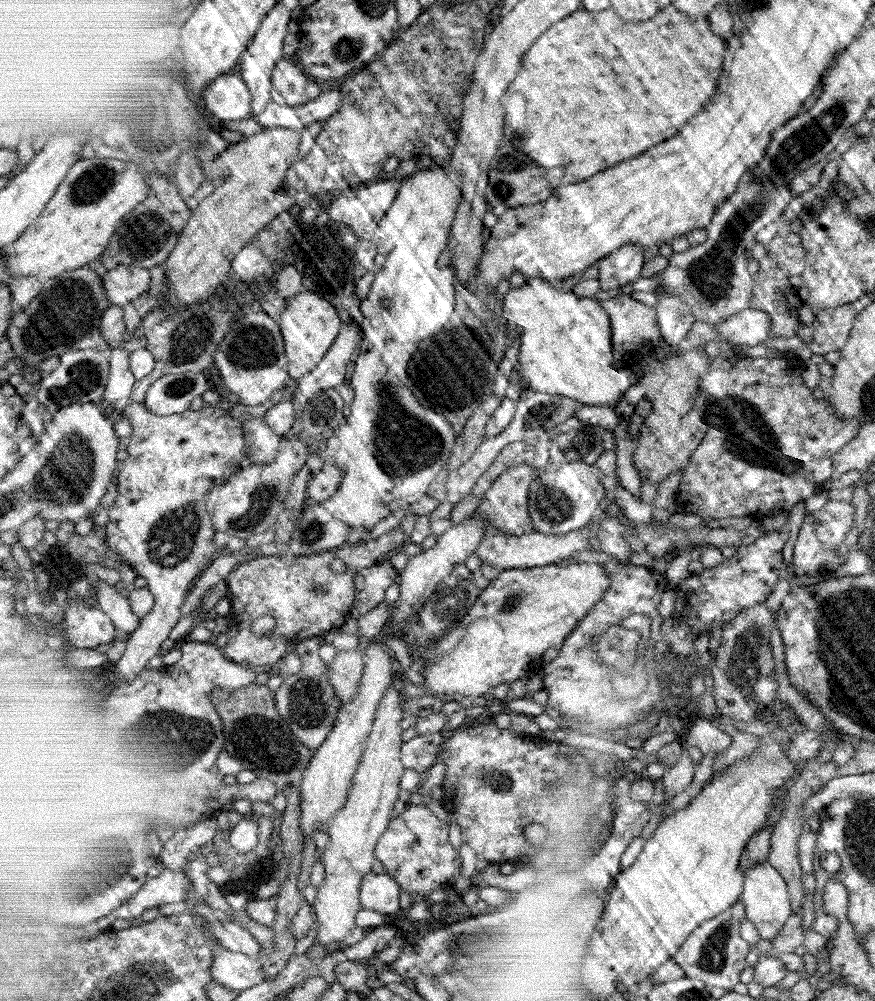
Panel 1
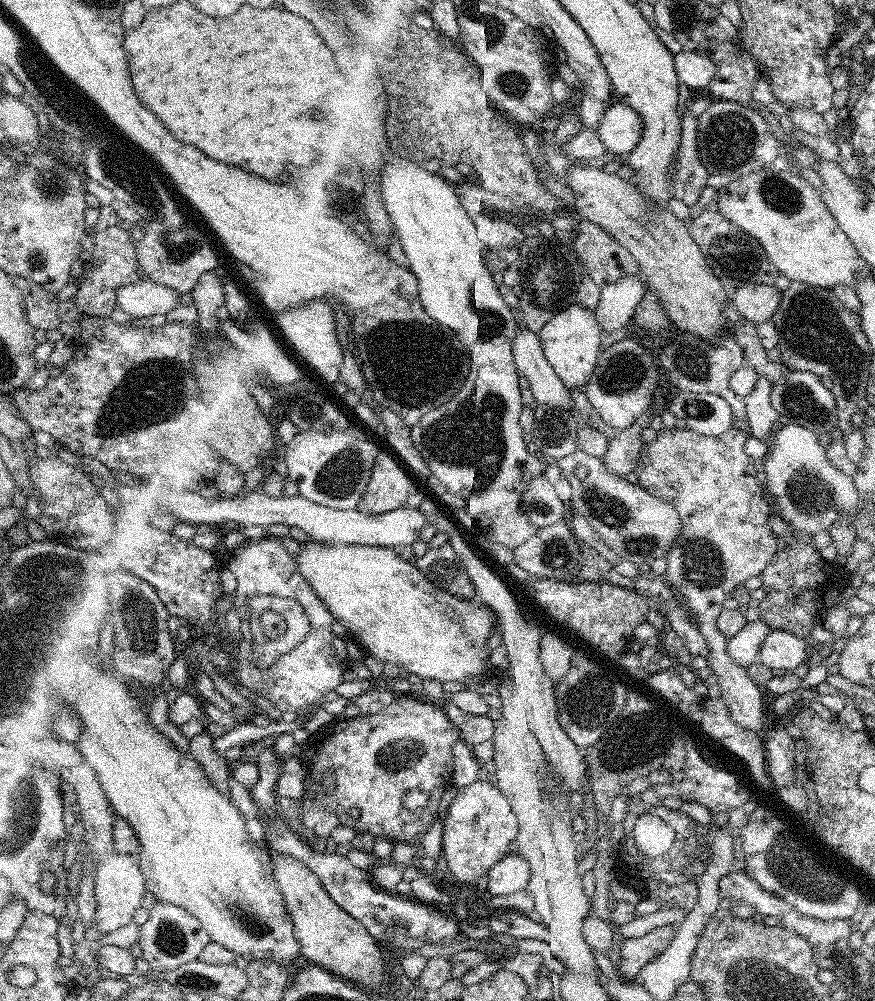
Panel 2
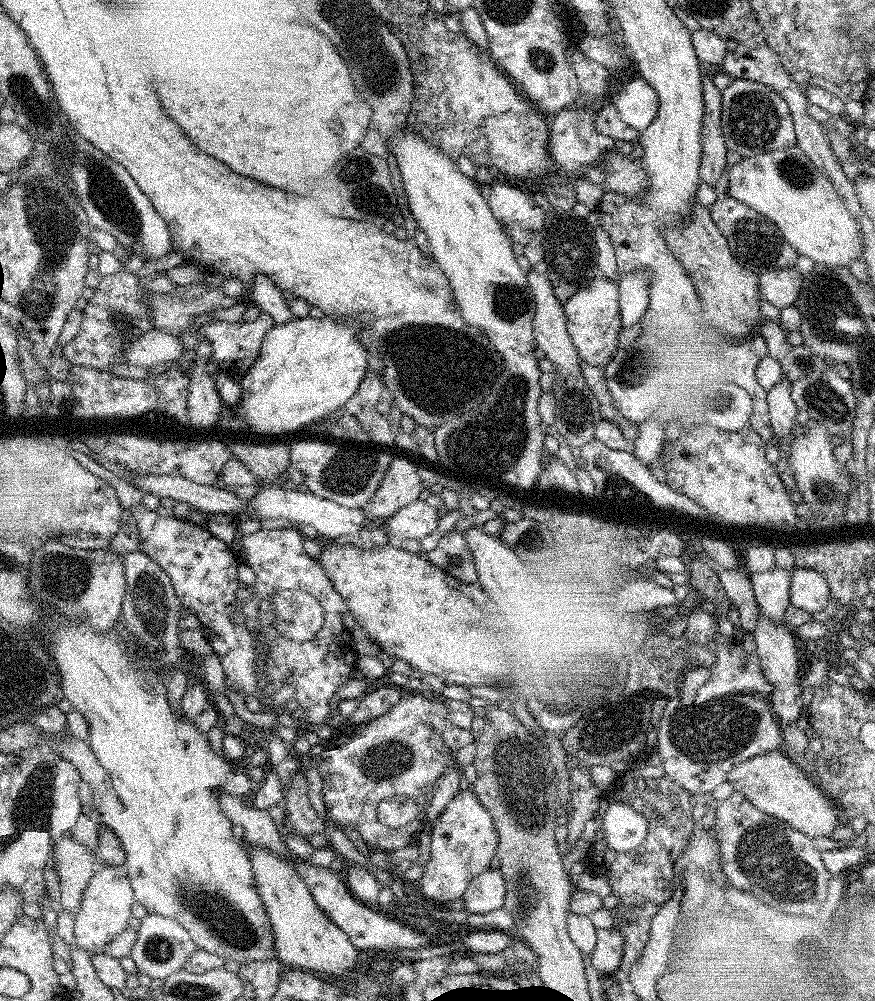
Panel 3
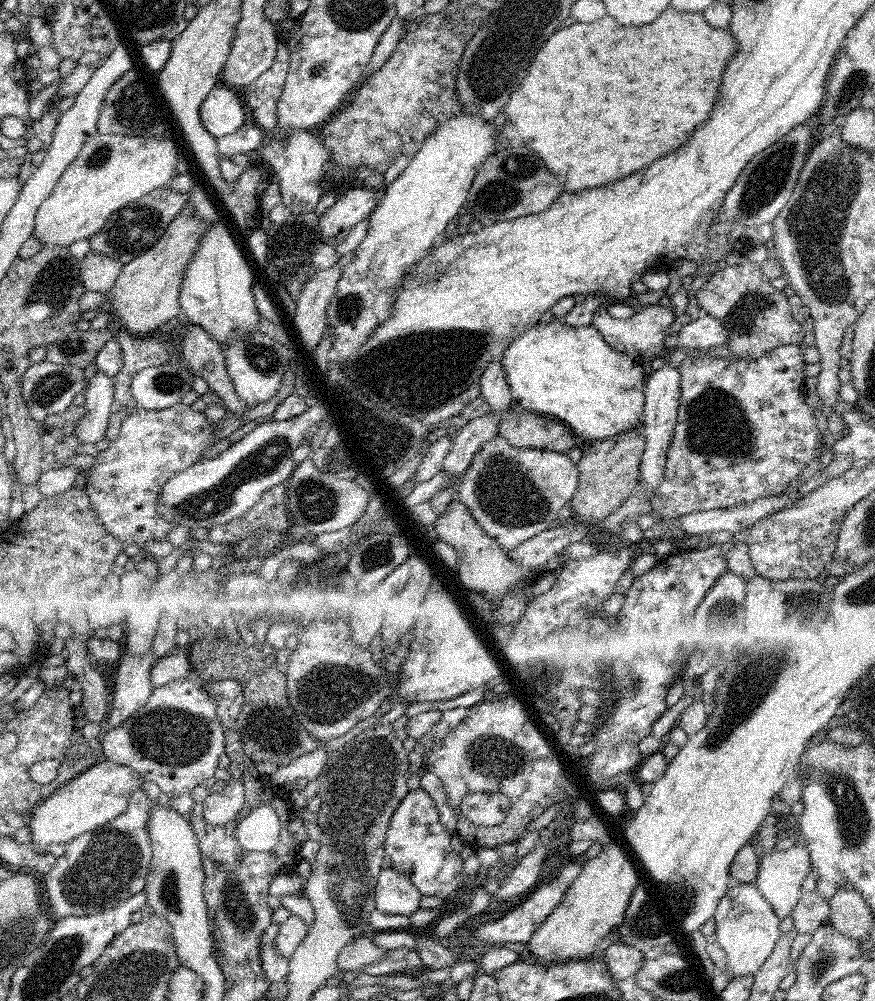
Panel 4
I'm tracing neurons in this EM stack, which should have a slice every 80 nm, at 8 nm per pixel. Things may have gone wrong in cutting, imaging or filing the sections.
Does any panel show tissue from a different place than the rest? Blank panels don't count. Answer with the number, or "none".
none

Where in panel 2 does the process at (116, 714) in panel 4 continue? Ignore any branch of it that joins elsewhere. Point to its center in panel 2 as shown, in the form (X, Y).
(724, 538)

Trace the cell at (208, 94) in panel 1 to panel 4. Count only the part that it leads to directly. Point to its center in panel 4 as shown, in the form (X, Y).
(223, 113)

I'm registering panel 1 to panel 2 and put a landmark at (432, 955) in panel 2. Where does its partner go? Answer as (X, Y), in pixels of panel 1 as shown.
(455, 974)

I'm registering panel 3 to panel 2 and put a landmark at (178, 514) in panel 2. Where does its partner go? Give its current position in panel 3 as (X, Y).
(190, 505)

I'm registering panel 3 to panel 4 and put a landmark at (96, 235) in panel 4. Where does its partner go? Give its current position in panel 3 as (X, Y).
(791, 248)

